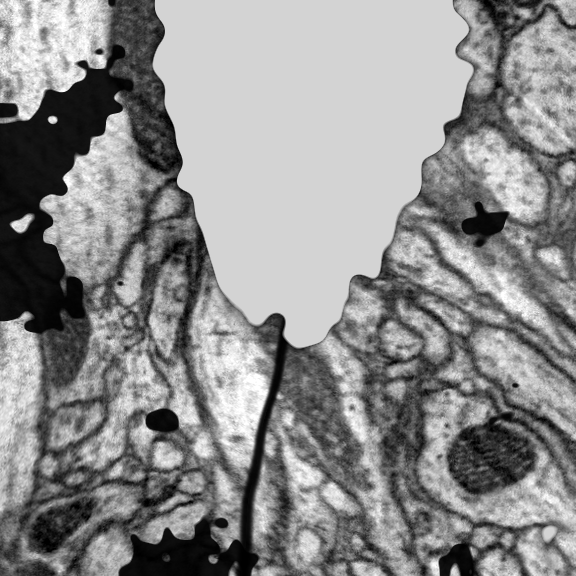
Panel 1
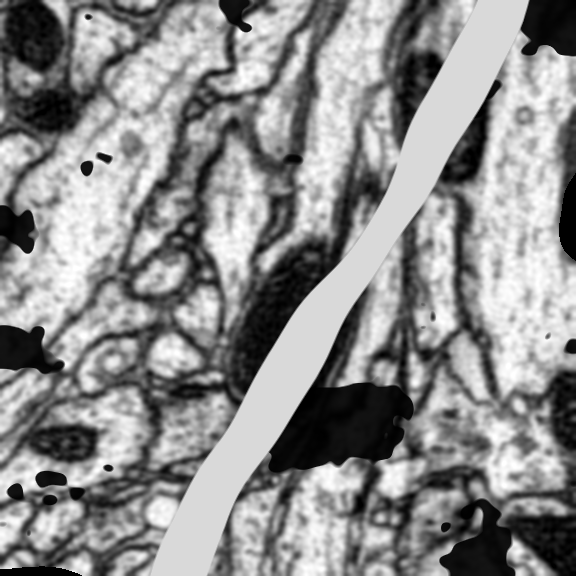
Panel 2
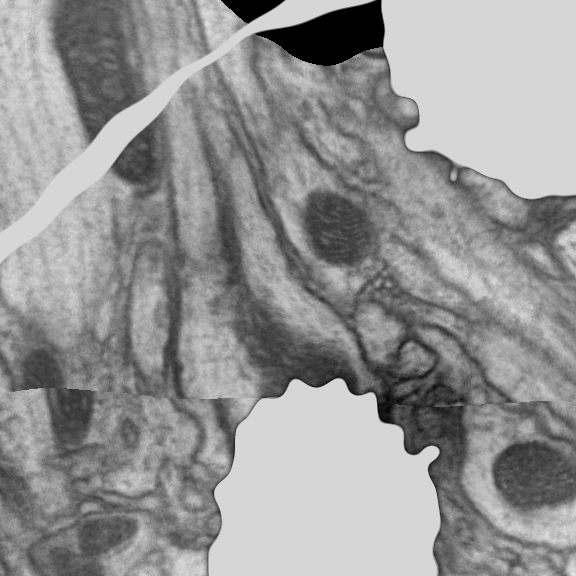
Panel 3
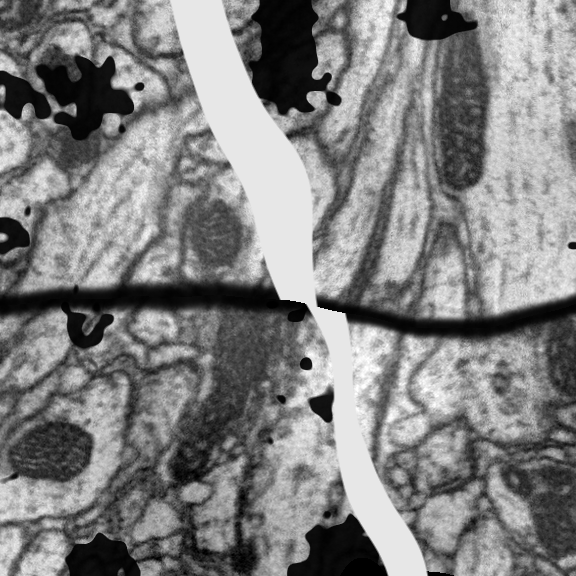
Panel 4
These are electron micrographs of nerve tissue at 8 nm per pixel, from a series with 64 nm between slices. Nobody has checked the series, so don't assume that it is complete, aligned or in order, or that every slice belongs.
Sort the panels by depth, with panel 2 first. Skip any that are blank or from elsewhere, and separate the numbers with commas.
2, 4, 3, 1

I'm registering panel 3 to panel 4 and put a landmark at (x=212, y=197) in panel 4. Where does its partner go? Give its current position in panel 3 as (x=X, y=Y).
(x=335, y=197)

